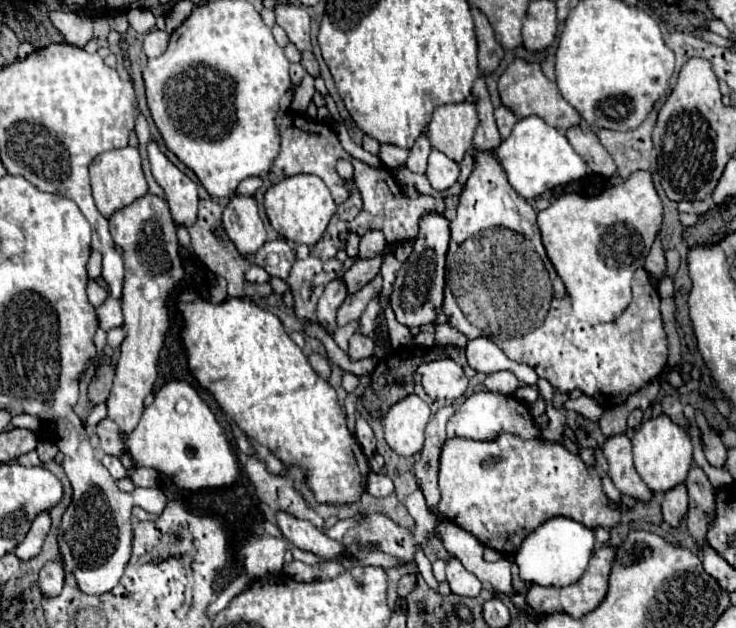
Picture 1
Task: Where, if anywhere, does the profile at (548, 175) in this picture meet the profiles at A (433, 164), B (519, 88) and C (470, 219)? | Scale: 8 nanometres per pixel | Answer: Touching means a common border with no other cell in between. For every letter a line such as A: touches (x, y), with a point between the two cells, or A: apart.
A: apart
B: touches (544, 122)
C: touches (507, 176)

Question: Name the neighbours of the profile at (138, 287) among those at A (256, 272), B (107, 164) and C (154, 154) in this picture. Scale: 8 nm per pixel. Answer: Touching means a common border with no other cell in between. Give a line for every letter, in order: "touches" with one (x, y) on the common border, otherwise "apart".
A: apart
B: touches (128, 204)
C: touches (173, 219)

